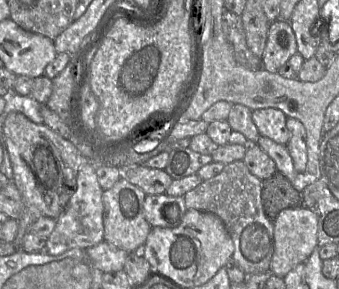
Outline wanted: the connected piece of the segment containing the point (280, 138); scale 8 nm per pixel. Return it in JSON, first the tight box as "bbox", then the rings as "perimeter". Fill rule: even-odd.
{"bbox":[252,108,290,145],"perimeter":[[[263,108],[252,111],[252,119],[259,134],[287,145],[290,139],[290,132],[286,125],[287,116],[277,108]]]}

